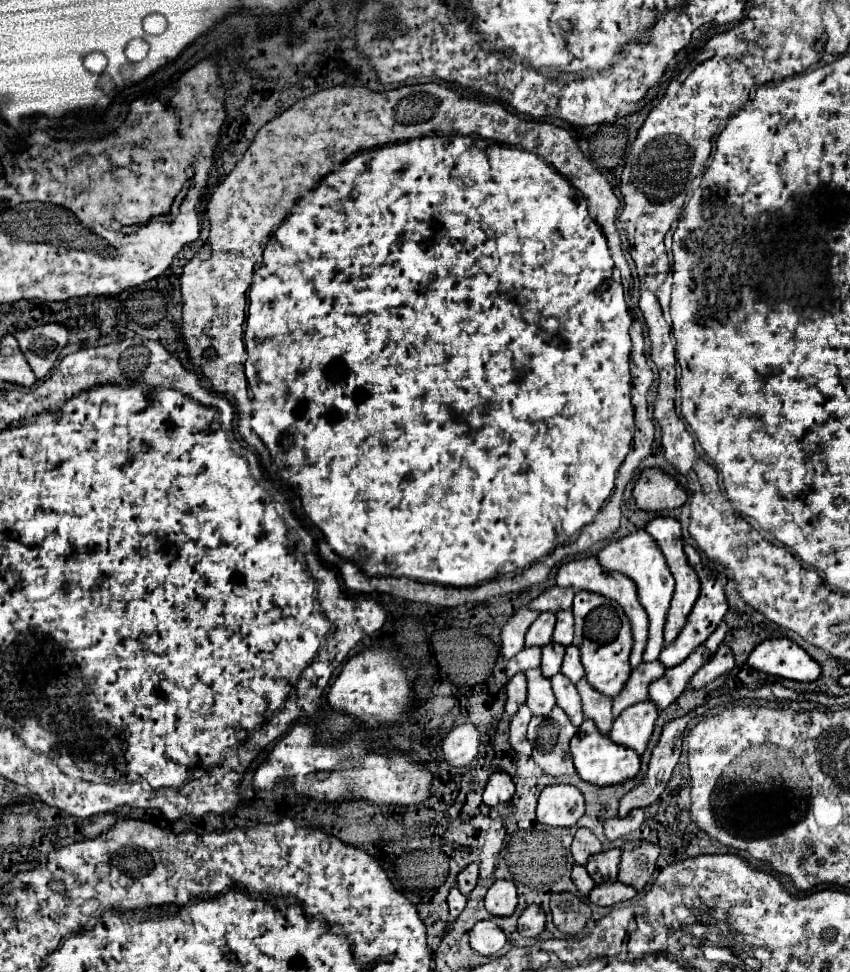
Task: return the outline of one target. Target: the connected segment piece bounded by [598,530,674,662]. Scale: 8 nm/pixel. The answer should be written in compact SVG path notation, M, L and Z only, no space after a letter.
M636 530L630 536L624 536L622 540L610 542L606 544L600 552L598 552L598 562L602 568L606 570L618 570L622 574L626 574L628 578L632 578L636 582L638 588L638 598L640 604L644 606L648 620L650 620L650 638L648 638L648 646L644 652L644 662L652 662L658 658L658 654L664 648L664 622L666 622L666 612L670 608L670 600L674 594L674 578L670 574L670 568L662 556L662 550L658 548L656 540L652 540L652 536L648 536L646 530Z

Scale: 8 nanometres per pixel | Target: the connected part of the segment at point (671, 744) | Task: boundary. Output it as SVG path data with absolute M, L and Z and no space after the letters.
M694 710L682 718L670 720L662 734L660 740L656 744L656 748L652 750L652 758L648 764L648 772L646 778L632 788L630 792L626 792L620 800L620 810L618 816L626 816L632 808L646 808L652 802L658 800L658 796L664 792L674 766L678 764L680 758L680 746L682 746L682 732L686 730L688 722L698 716L702 710Z

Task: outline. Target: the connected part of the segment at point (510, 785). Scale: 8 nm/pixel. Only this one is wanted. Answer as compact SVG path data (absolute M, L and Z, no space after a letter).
M498 770L494 772L484 788L484 802L488 806L498 806L500 802L510 802L514 796L514 782L510 778L510 774Z

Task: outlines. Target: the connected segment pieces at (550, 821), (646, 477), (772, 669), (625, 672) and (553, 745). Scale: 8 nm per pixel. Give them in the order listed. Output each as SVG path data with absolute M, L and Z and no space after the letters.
M552 784L540 792L536 818L548 826L574 826L584 814L584 796L572 784Z
M644 468L634 484L634 500L640 510L660 512L680 508L686 498L684 488L660 468Z
M788 638L764 640L752 650L748 662L766 674L798 682L814 682L822 672L820 664Z
M588 590L576 592L572 612L576 618L574 646L580 648L586 678L596 690L614 698L624 688L624 684L630 676L630 670L632 670L630 662L628 662L628 656L632 650L630 620L624 614L620 604L616 604L614 600L604 598L600 594L588 592Z
M556 706L548 716L532 716L528 724L528 742L532 744L534 762L550 776L570 776L576 772L568 748L576 728L566 712Z

